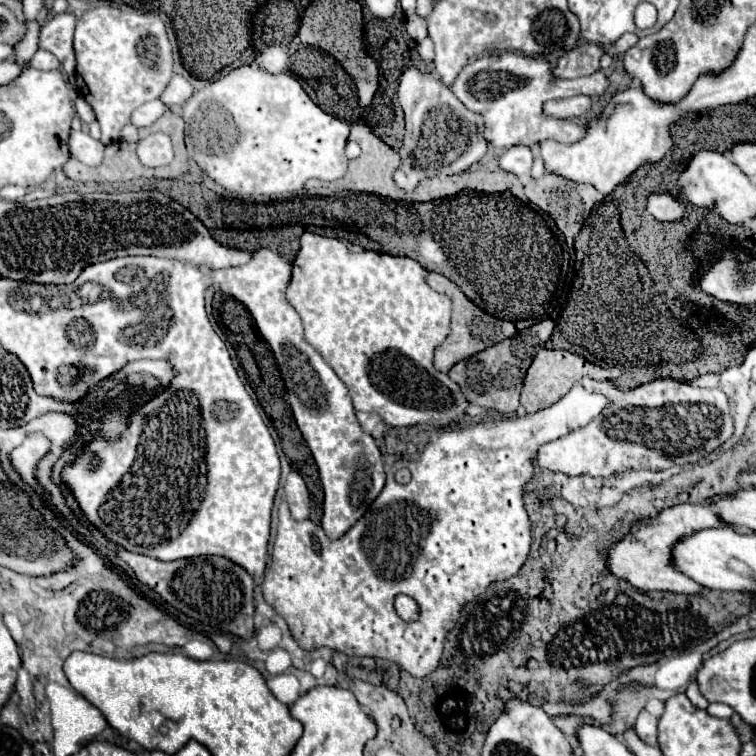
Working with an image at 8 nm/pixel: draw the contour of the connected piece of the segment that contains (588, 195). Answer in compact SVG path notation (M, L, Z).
M547 173L545 177L539 177L539 179L531 179L527 185L525 185L525 195L531 203L535 203L539 209L543 209L549 217L553 217L553 221L557 223L559 231L563 233L569 249L573 247L573 239L575 235L581 231L585 219L589 217L593 205L597 201L603 199L603 195L599 191L595 191L593 187L587 187L587 185L575 185L567 179L559 179L559 175L551 175Z

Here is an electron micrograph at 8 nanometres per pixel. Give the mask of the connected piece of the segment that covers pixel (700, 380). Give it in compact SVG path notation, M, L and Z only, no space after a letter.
M707 373L707 375L699 375L699 377L695 377L695 379L687 381L687 383L693 385L693 387L717 387L717 385L719 385L719 375L715 375L715 373Z

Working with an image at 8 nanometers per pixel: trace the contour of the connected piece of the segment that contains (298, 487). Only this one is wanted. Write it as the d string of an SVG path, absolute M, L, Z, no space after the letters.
M291 471L287 481L285 481L285 497L287 497L293 519L303 521L309 517L309 503L311 503L309 491L307 491L307 485L297 471Z

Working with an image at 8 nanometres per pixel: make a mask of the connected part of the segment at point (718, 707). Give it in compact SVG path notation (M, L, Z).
M711 703L711 705L707 707L707 713L709 713L711 717L719 717L719 719L727 719L727 717L733 715L731 707L727 707L727 705L723 705L723 703Z

